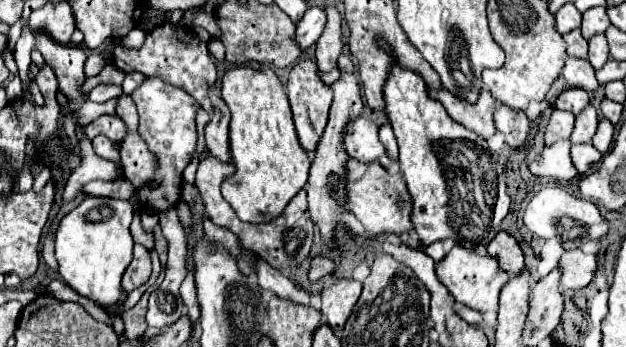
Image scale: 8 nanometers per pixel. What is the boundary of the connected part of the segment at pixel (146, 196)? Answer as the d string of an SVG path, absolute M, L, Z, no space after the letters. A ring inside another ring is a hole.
M149 77L141 87L137 87L131 93L131 99L135 101L139 109L139 135L147 143L149 151L157 155L159 159L159 171L155 179L137 191L137 197L143 205L143 209L149 211L165 211L175 205L175 201L181 195L181 173L185 165L191 159L191 153L195 151L197 143L197 133L195 133L195 111L197 111L197 101L189 97L183 89L173 87L165 83L159 77ZM171 183L175 189L171 189ZM177 193L177 199L175 199Z

